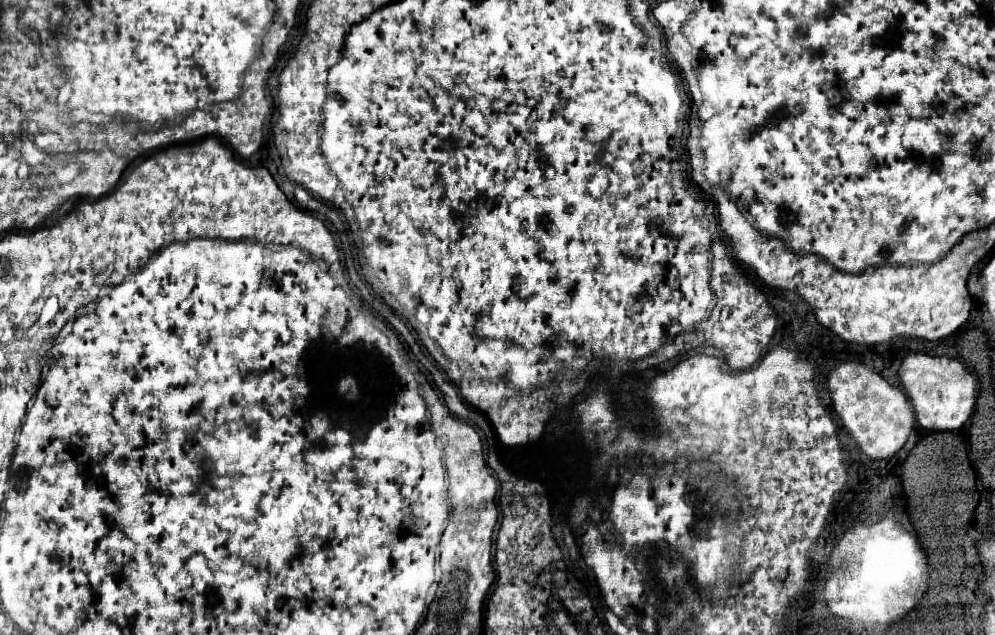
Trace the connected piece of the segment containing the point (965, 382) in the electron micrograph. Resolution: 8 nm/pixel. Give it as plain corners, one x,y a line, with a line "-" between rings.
921,352
907,354
899,366
899,380
915,410
919,426
925,430
959,430
975,410
979,394
977,380
957,358

